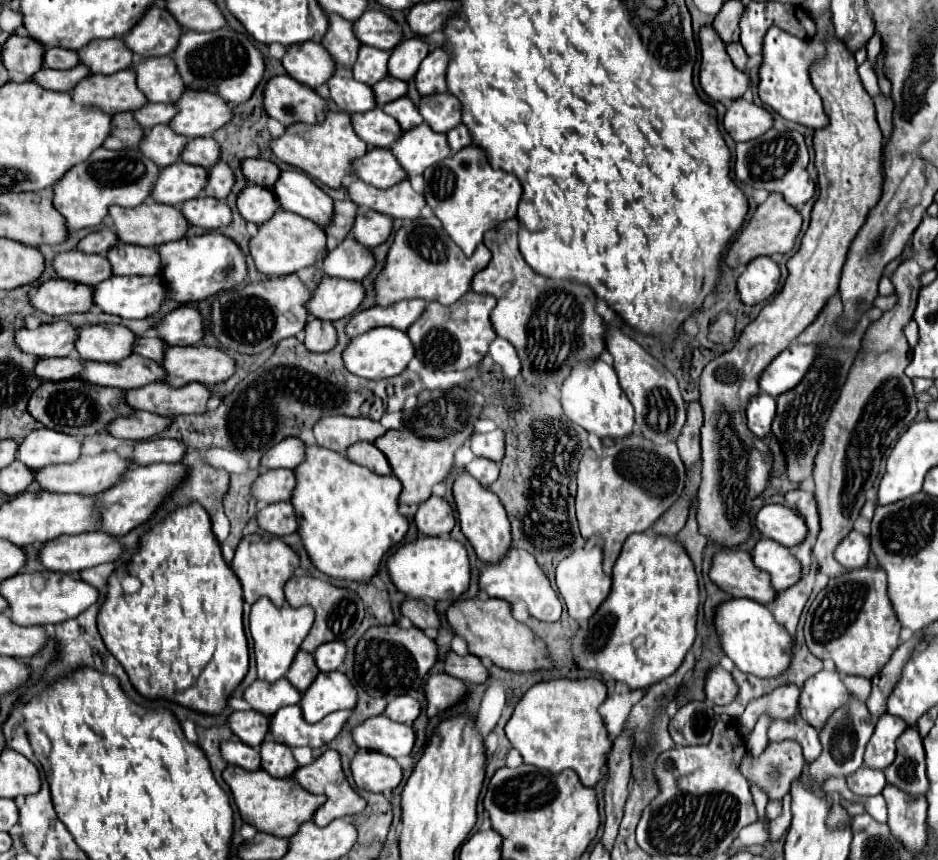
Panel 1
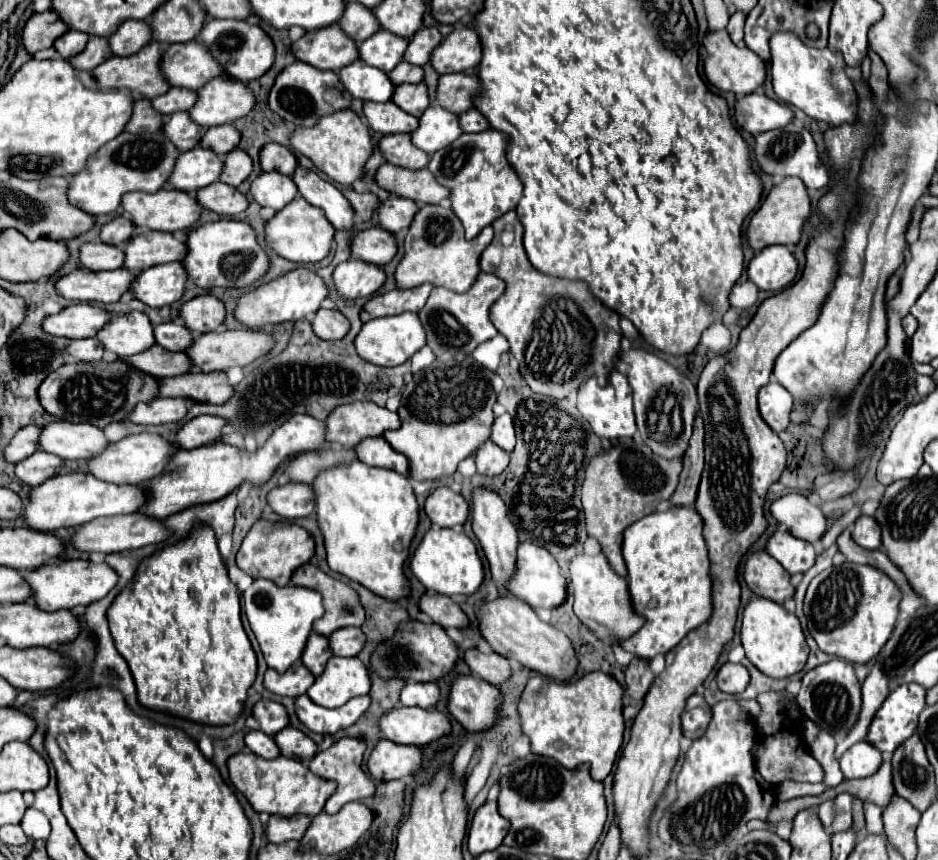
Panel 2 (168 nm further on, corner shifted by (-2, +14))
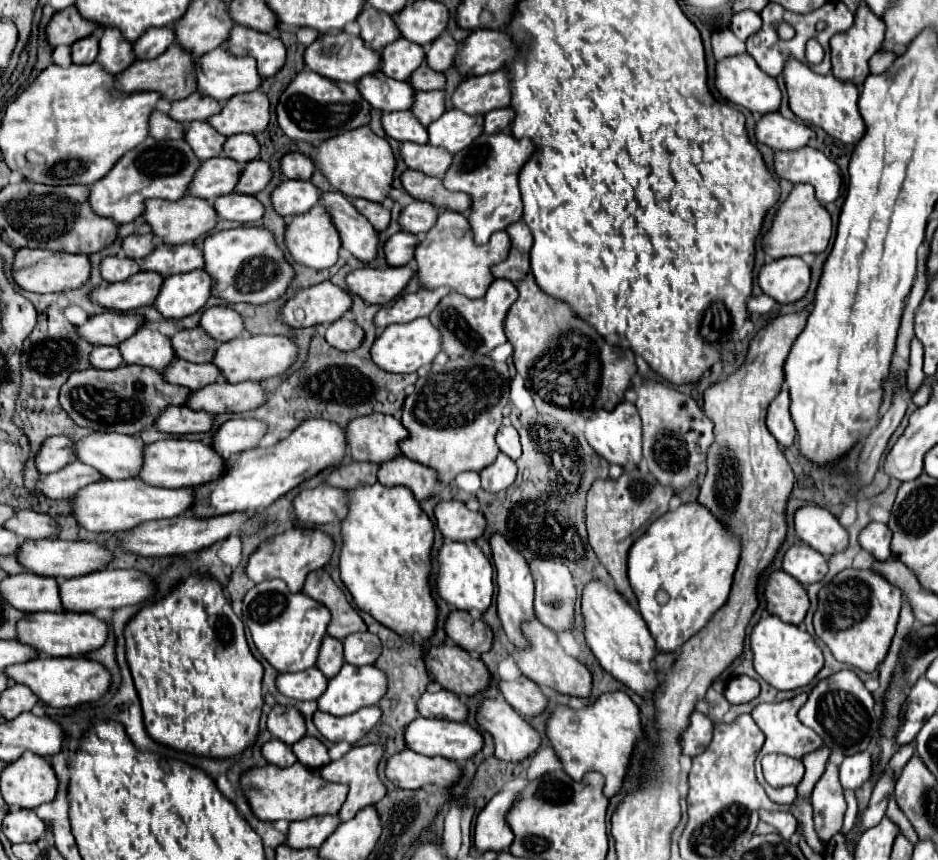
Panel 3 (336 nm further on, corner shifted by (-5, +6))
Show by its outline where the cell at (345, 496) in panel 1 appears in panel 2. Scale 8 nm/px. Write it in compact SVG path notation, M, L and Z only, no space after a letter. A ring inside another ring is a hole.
M354 461L354 465L326 469L326 473L316 477L312 487L316 491L316 515L330 569L388 601L406 599L410 583L404 575L404 563L410 557L408 549L420 521L418 501L408 477Z

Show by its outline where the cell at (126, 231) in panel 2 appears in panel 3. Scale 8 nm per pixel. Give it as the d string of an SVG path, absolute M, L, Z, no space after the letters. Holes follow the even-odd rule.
M147 233L147 235L129 235L129 237L125 237L123 239L123 251L125 251L125 255L127 257L131 257L131 259L143 259L143 257L147 257L151 251L153 251L153 235L151 233Z

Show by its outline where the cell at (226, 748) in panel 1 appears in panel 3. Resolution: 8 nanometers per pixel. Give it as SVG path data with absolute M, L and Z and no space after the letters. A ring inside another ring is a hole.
M279 739L267 741L267 743L261 747L261 755L263 755L263 759L265 759L267 763L273 763L273 765L277 765L277 767L289 767L289 765L293 765L293 763L297 761L297 757L293 755L291 747L285 745L285 743L279 741Z

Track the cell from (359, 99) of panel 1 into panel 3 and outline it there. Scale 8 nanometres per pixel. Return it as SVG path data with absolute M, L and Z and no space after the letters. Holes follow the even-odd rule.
M377 71L371 75L365 75L357 81L357 89L365 101L369 101L371 107L379 111L405 111L413 105L413 87L407 81L397 81L391 77L385 77L385 73Z

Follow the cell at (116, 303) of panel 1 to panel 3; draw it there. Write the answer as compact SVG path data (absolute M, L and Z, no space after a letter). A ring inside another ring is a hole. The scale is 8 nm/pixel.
M203 269L171 275L163 281L153 305L165 319L183 319L205 305L211 295L211 285L213 281L209 281Z

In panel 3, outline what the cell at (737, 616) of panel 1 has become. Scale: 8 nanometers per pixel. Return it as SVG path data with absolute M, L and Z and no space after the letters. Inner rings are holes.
M775 615L761 617L759 623L751 631L751 651L753 651L753 665L761 679L765 679L771 687L777 687L779 691L797 689L807 685L823 667L823 653L815 645L813 637L791 623L783 623Z

